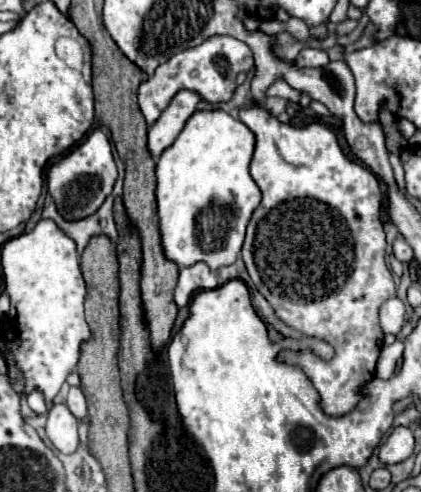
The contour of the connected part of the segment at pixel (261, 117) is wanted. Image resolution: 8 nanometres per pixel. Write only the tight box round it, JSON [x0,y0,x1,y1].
[240,105,396,417]

